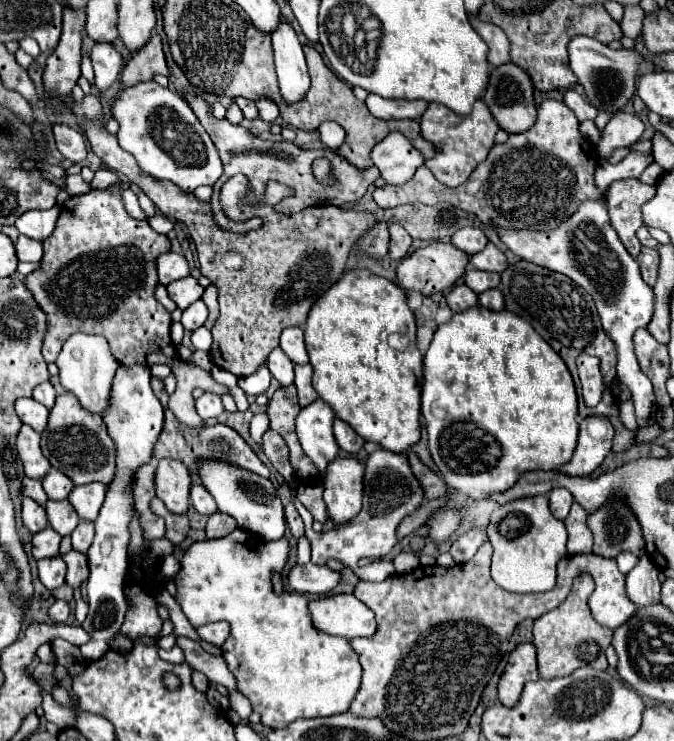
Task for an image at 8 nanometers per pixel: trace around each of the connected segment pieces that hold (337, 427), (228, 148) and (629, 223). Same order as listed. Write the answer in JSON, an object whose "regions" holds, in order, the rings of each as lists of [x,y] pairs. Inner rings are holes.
{"regions":[[[[335,419],[333,421],[333,433],[335,433],[335,439],[339,443],[339,447],[347,453],[357,453],[361,447],[363,447],[363,439],[341,419]]],[[[183,95],[183,97],[187,99],[189,107],[197,115],[197,119],[205,127],[205,131],[209,131],[209,135],[211,135],[211,139],[213,139],[213,143],[215,143],[215,147],[217,147],[217,151],[221,155],[223,167],[225,167],[221,179],[213,185],[213,197],[211,197],[211,207],[213,207],[215,219],[217,219],[217,223],[221,223],[221,229],[224,231],[248,233],[251,230],[259,229],[263,225],[260,217],[253,217],[247,219],[247,221],[233,221],[233,219],[229,219],[223,213],[223,205],[219,201],[221,187],[223,187],[223,183],[227,179],[231,179],[237,173],[245,175],[247,181],[249,181],[249,191],[251,191],[249,193],[249,197],[251,197],[249,201],[251,203],[261,201],[261,193],[259,191],[265,191],[265,183],[271,181],[271,179],[293,187],[295,195],[289,197],[289,199],[283,199],[281,203],[275,205],[275,209],[281,211],[281,213],[297,213],[297,211],[303,211],[307,207],[313,207],[313,205],[337,205],[337,207],[341,207],[341,205],[355,203],[355,197],[359,195],[359,191],[367,191],[369,185],[373,185],[379,179],[377,167],[371,167],[371,169],[365,169],[365,171],[357,171],[357,167],[353,167],[351,163],[345,163],[335,151],[329,151],[329,149],[311,151],[311,149],[301,149],[301,147],[297,147],[291,141],[267,141],[267,139],[261,139],[261,137],[249,133],[241,125],[233,125],[227,119],[213,117],[213,107],[203,97],[197,97],[197,95]],[[319,157],[325,157],[325,159],[331,161],[331,173],[335,177],[333,185],[323,185],[323,183],[319,183],[315,179],[315,175],[311,171],[311,165]]],[[[621,179],[609,185],[605,201],[613,229],[617,231],[625,249],[637,257],[641,243],[635,237],[637,229],[643,225],[641,205],[655,195],[653,185],[645,185],[639,179]]]]}

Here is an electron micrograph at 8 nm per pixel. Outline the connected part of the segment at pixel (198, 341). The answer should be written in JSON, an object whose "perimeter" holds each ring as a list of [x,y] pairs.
{"perimeter":[[[199,327],[197,331],[191,333],[191,341],[193,341],[193,347],[195,349],[209,351],[211,349],[211,331],[205,329],[205,327]]]}

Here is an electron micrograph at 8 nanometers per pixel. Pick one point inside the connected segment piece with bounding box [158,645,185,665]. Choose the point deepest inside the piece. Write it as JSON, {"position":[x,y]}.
{"position":[175,655]}

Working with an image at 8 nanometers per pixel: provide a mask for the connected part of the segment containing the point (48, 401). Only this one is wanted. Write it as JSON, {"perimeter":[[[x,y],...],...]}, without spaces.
{"perimeter":[[[49,381],[37,385],[37,387],[33,389],[33,399],[39,401],[41,405],[45,405],[47,409],[51,409],[53,403],[55,403],[55,389],[53,389],[53,385],[51,385]]]}

